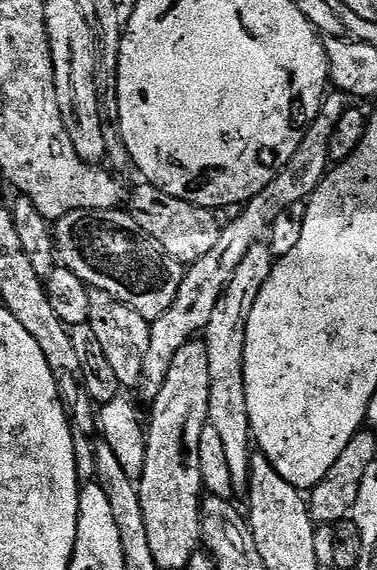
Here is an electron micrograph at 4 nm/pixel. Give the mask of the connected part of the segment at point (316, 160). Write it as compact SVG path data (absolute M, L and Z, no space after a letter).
M330 92L321 104L320 114L316 116L306 130L305 143L309 144L309 146L311 145L311 149L309 151L310 159L305 167L297 175L291 169L278 172L276 178L268 185L267 190L252 200L239 213L242 214L235 221L229 225L228 223L226 224L226 227L222 230L223 240L218 250L190 264L183 281L180 283L179 293L176 294L176 299L172 303L171 309L159 318L152 320L150 324L151 341L148 345L147 357L144 359L144 373L138 390L138 393L140 392L140 398L138 397L140 402L145 401L150 404L156 402L169 376L170 369L176 357L180 354L178 352L179 349L185 346L187 341L191 340L195 334L198 336L201 332L204 332L216 303L228 283L231 282L246 253L249 252L249 249L254 244L268 242L270 238L268 236L269 231L279 212L286 212L295 202L312 198L314 192L321 186L331 165L329 142L333 136L327 135L327 131L329 131L329 127L331 127L331 123L335 119L337 107L339 107L344 95L345 93L343 92Z

